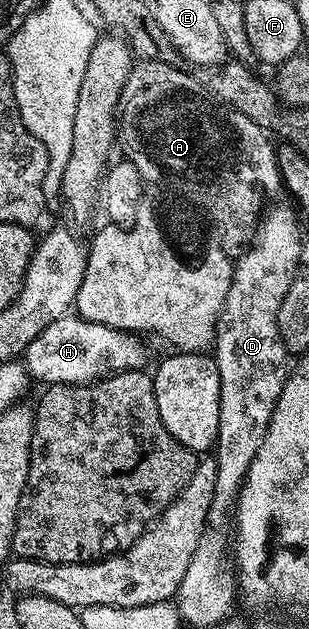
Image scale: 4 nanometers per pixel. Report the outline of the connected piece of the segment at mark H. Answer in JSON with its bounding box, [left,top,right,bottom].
[22,313,146,385]

